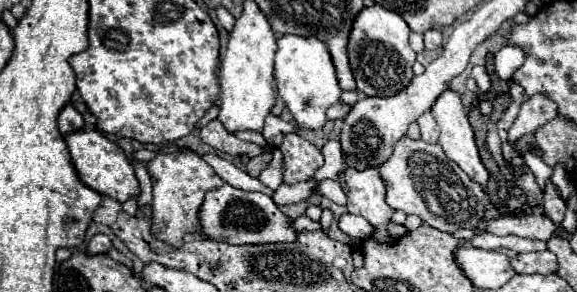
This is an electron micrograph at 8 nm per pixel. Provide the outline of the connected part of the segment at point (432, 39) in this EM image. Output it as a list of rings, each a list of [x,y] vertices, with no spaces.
[[[425,31],[425,49],[439,49],[443,45],[443,35],[441,31]]]

